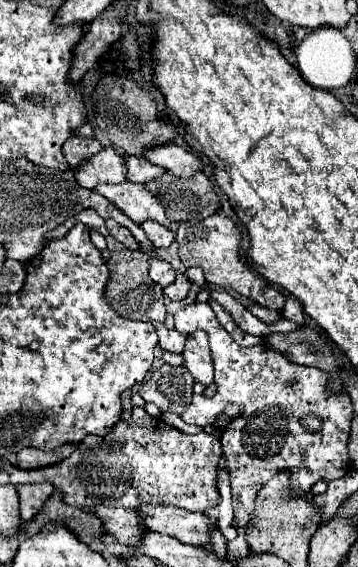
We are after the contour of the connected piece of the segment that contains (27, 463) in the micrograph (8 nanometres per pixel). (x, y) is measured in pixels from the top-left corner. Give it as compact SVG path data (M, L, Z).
M65 443L63 447L55 447L55 451L39 451L39 449L23 449L17 453L19 459L19 467L21 469L41 469L41 467L49 467L55 465L63 459L67 459L77 445Z

